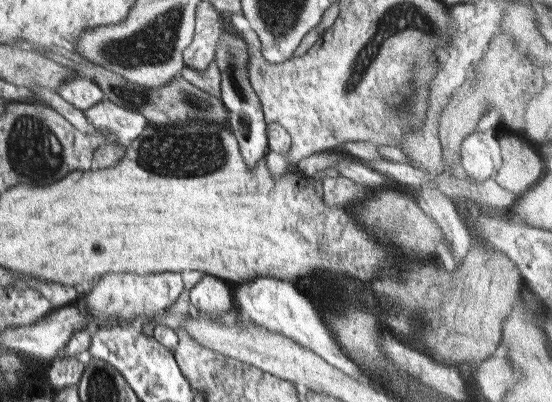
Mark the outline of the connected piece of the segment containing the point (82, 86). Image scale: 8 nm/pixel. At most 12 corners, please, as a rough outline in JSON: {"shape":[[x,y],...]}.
{"shape":[[84,74],[63,80],[59,96],[87,110],[105,99],[103,91]]}

